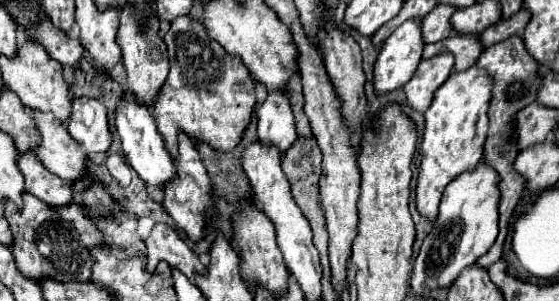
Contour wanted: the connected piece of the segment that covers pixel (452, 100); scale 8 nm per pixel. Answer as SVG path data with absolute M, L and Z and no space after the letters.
M480 67L456 71L434 93L434 101L426 111L426 129L422 137L422 163L418 167L418 211L436 219L440 197L446 185L460 173L470 171L482 159L482 147L488 133L488 103L492 97L492 77Z

